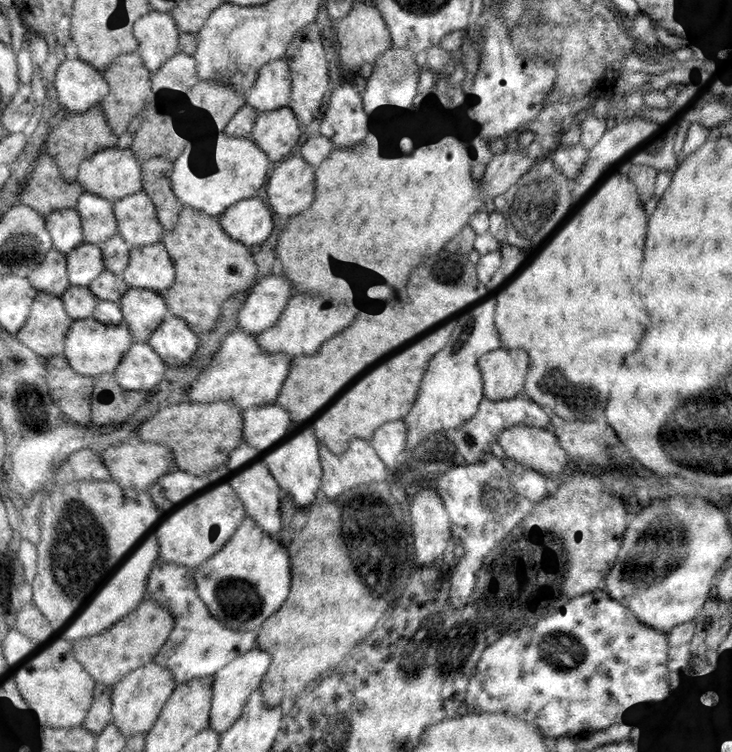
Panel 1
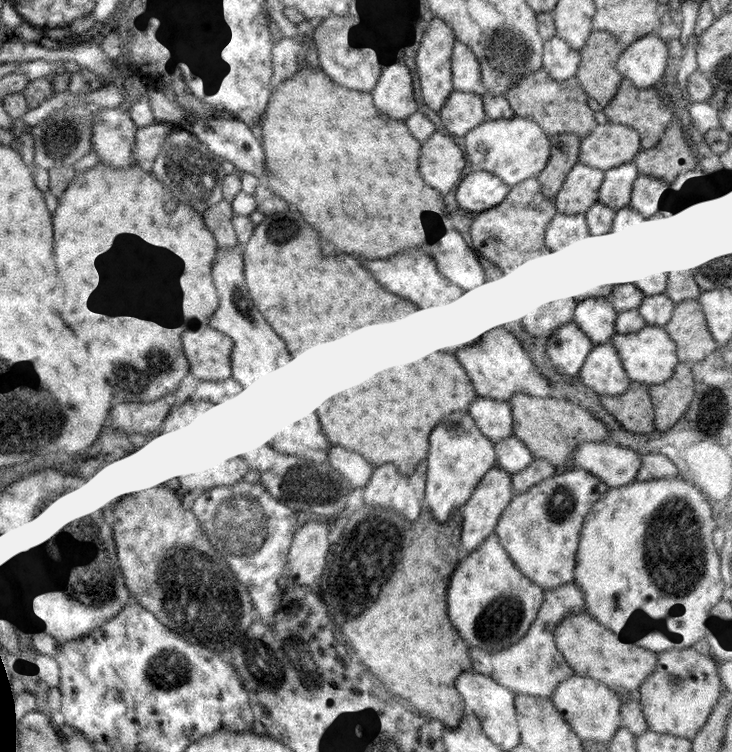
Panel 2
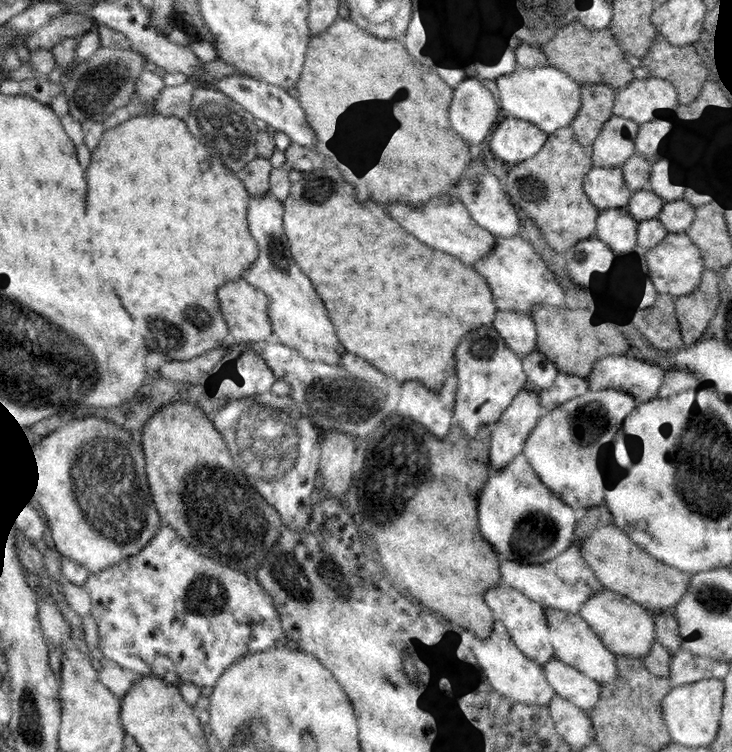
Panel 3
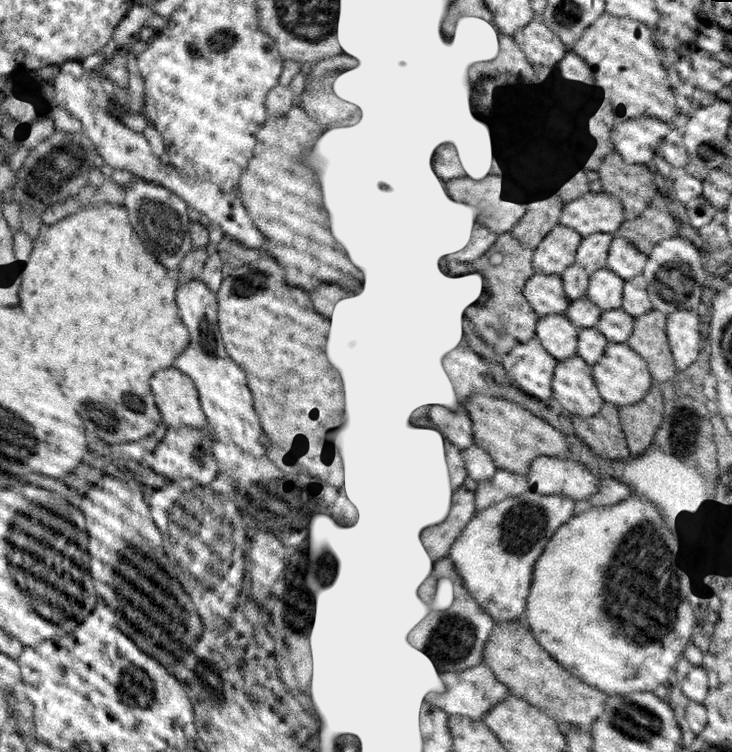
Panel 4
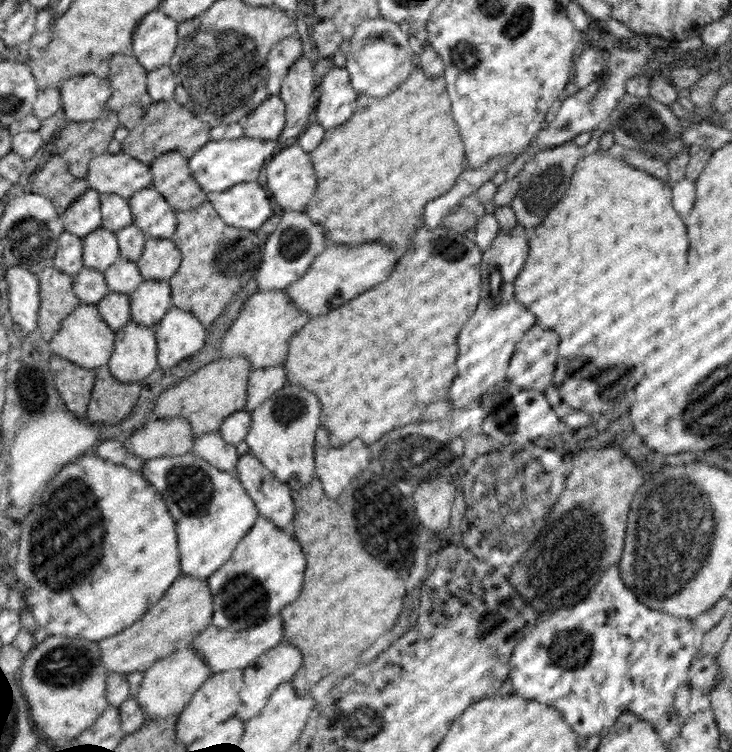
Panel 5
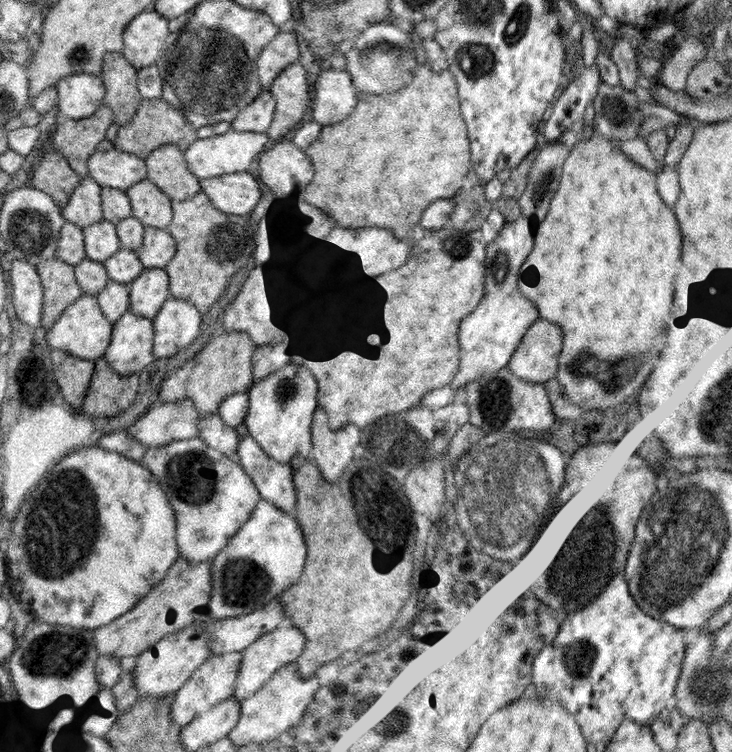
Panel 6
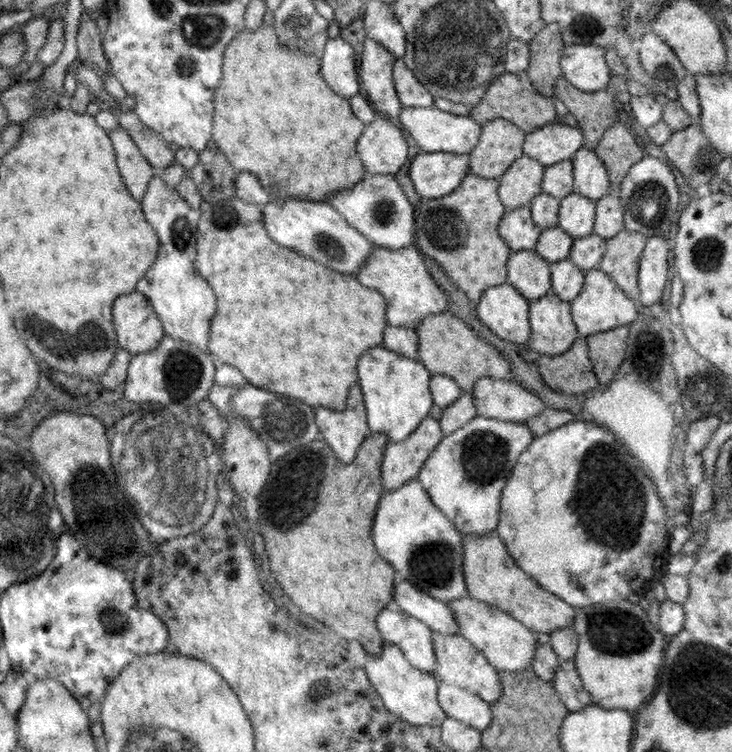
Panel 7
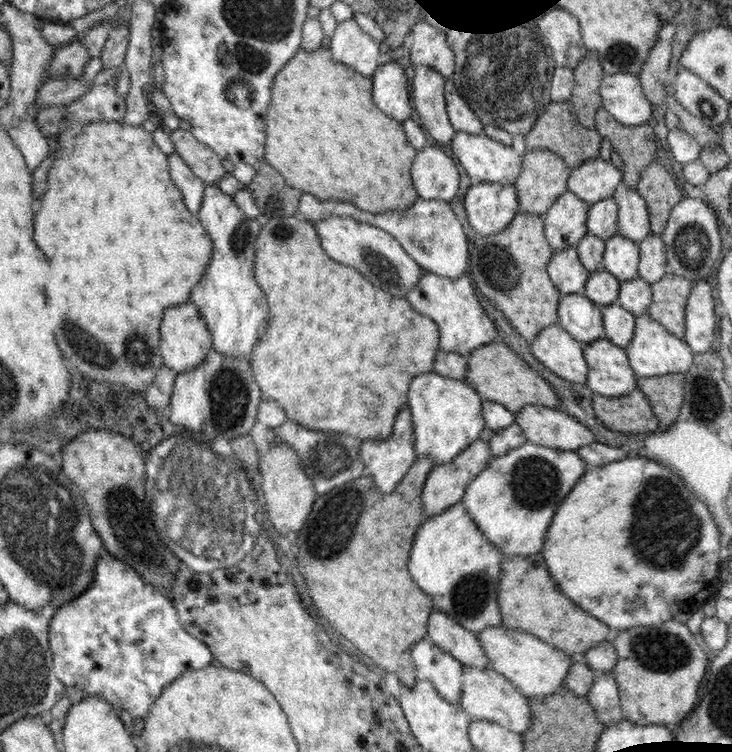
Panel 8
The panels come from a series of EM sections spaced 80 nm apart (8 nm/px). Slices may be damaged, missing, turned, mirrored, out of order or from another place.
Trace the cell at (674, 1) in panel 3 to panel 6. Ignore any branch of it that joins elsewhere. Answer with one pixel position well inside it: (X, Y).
(78, 96)

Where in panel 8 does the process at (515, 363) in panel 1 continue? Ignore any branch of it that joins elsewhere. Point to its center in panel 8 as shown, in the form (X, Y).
(185, 339)

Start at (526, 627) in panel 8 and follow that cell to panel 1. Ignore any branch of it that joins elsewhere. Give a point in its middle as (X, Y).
(107, 657)

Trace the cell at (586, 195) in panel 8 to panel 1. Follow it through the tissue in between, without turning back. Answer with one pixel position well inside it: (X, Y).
(115, 173)

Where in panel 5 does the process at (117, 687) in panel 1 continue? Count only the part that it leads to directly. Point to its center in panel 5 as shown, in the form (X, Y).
(166, 687)

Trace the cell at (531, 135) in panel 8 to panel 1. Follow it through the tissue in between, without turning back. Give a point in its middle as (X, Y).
(166, 127)

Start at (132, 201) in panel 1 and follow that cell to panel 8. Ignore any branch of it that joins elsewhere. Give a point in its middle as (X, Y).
(567, 222)

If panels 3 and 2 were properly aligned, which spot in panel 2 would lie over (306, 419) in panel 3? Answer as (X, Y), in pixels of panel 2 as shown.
(280, 504)

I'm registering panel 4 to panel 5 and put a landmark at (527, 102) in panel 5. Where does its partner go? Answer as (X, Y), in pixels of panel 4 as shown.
(181, 135)

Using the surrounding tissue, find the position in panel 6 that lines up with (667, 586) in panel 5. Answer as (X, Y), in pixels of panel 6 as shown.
(666, 598)

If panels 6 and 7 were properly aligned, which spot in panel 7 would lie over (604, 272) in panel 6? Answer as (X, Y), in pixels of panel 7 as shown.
(72, 251)

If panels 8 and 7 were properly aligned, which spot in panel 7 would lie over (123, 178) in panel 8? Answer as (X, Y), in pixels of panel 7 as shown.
(68, 162)

